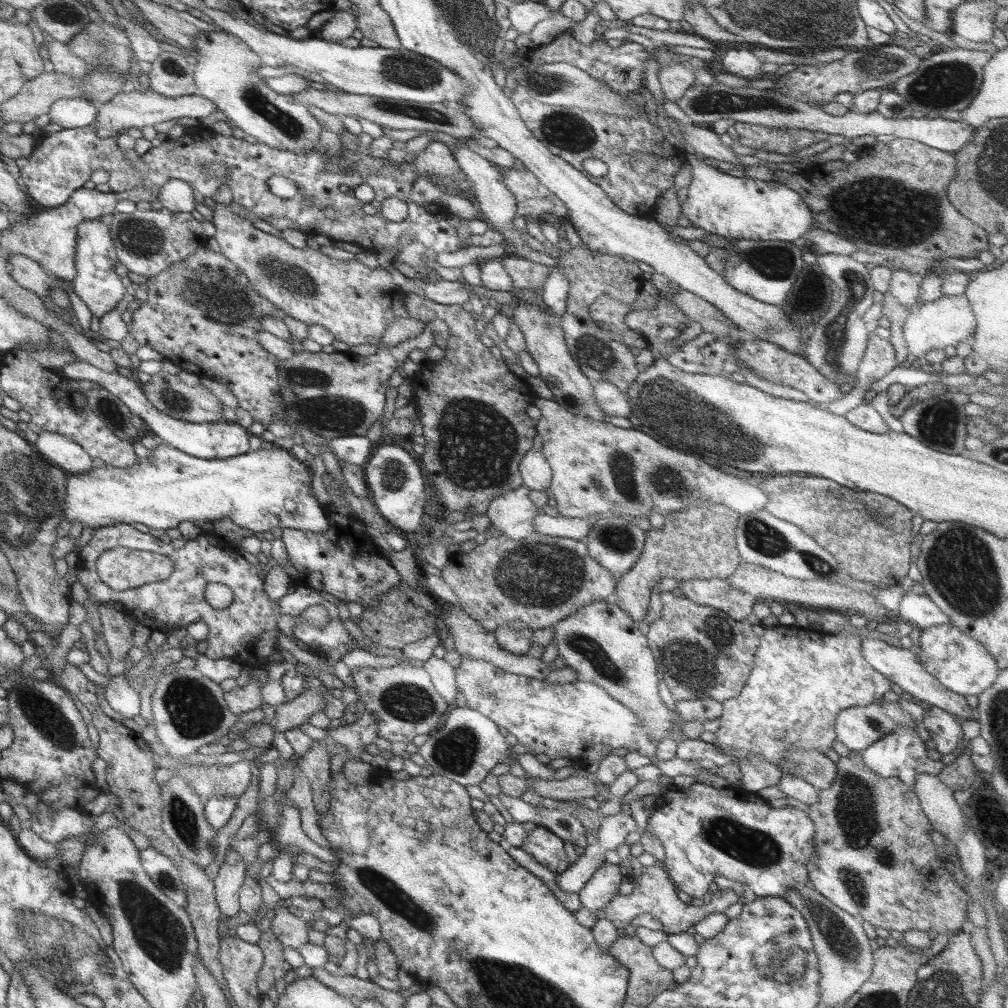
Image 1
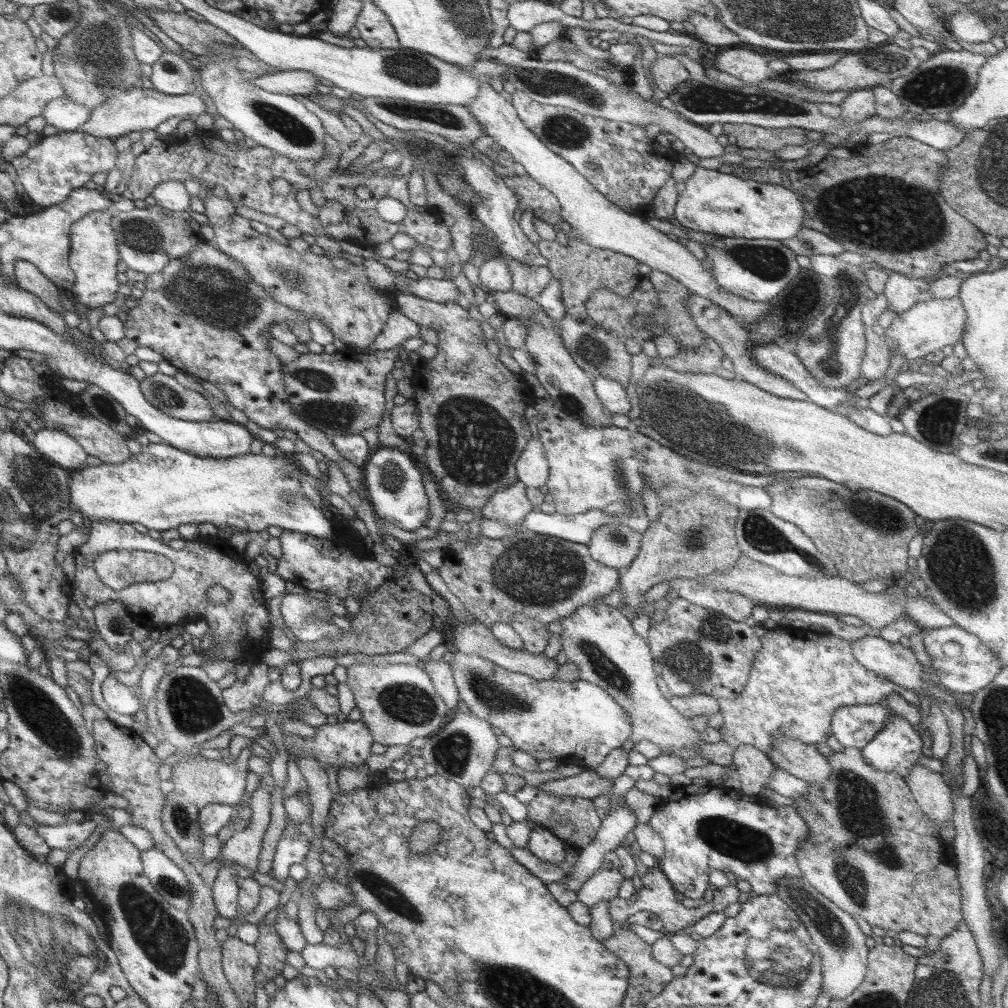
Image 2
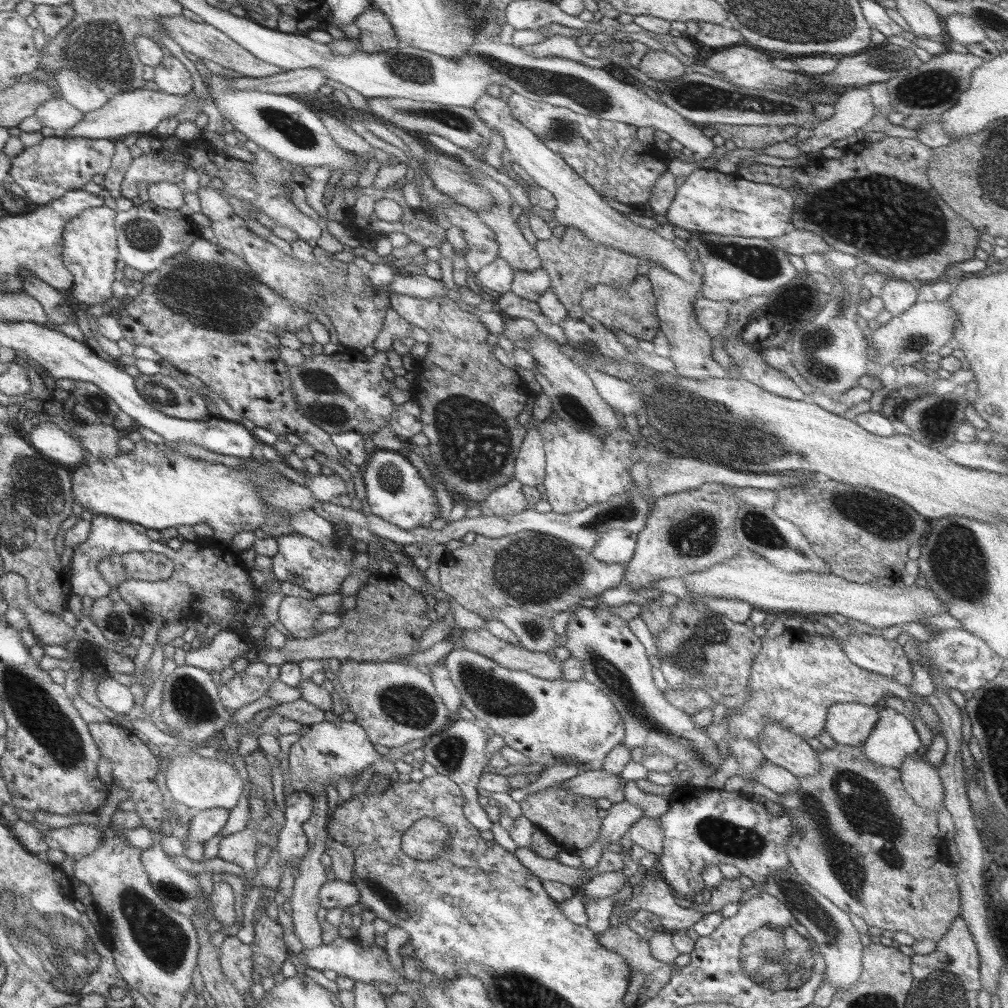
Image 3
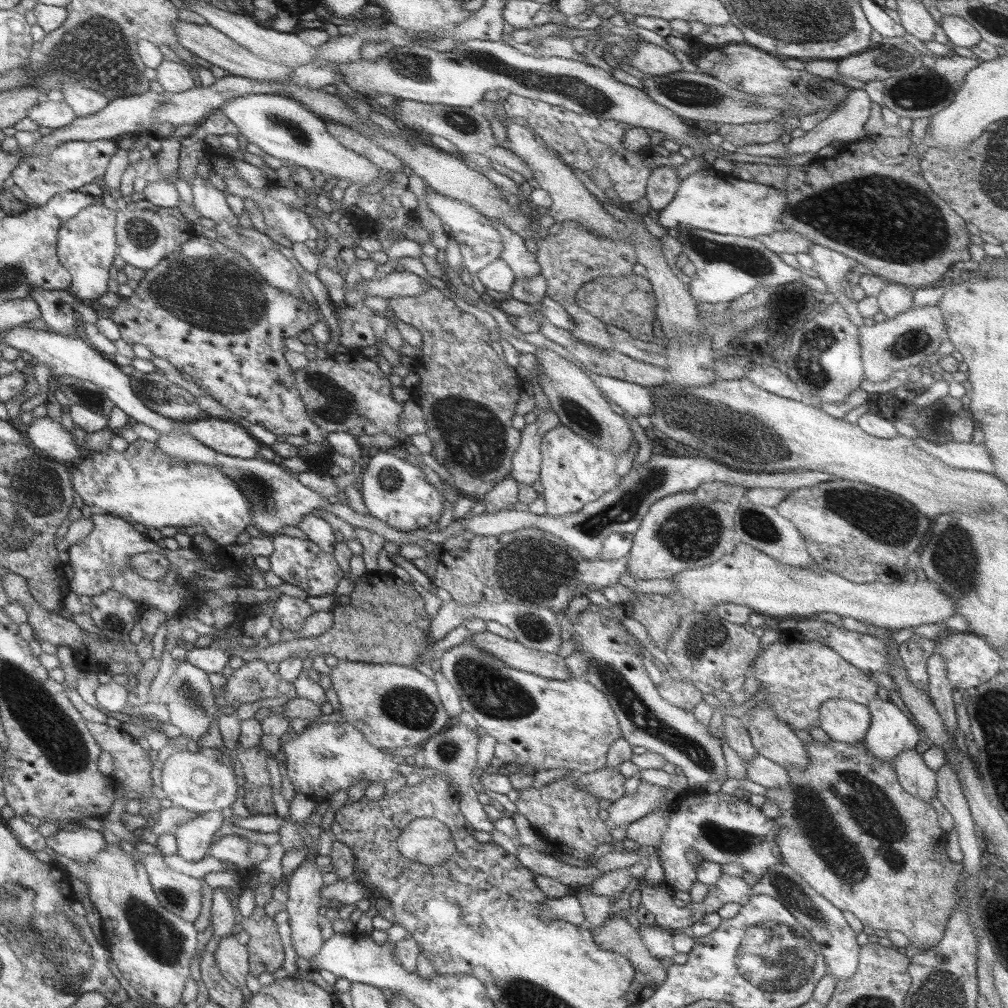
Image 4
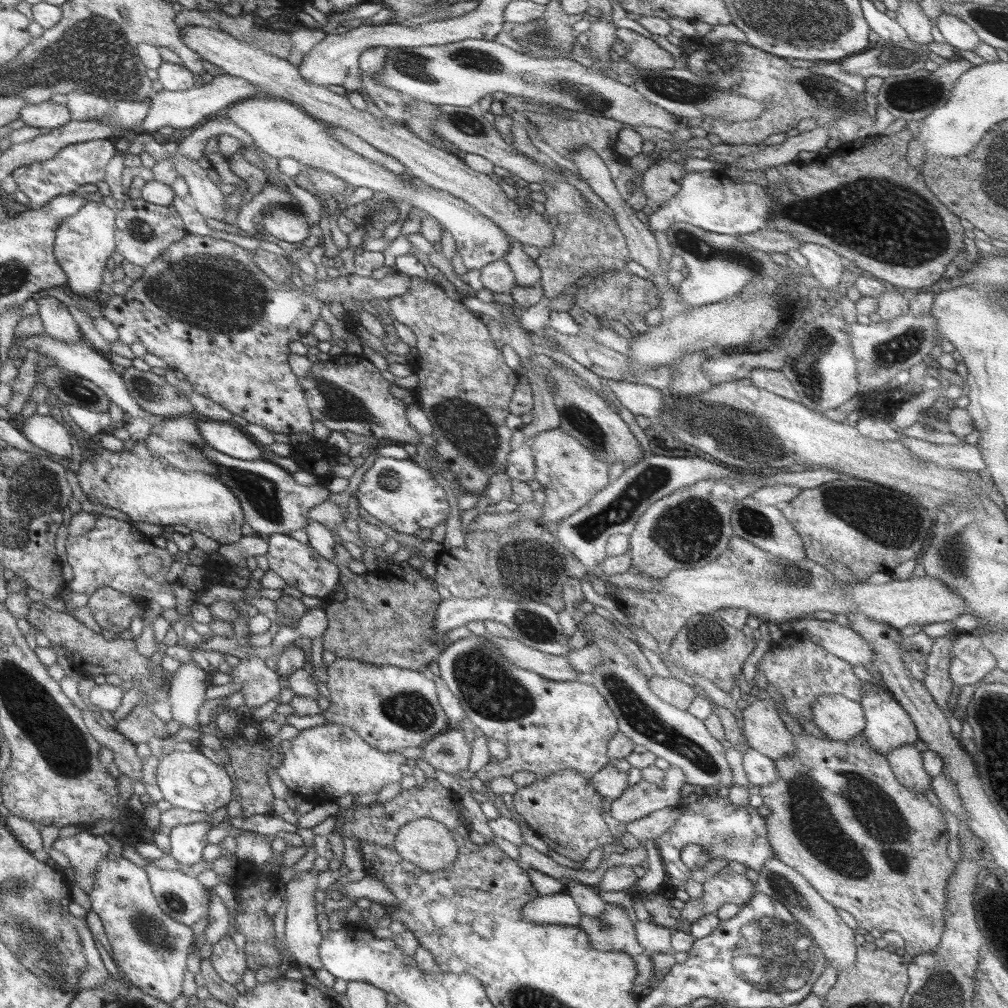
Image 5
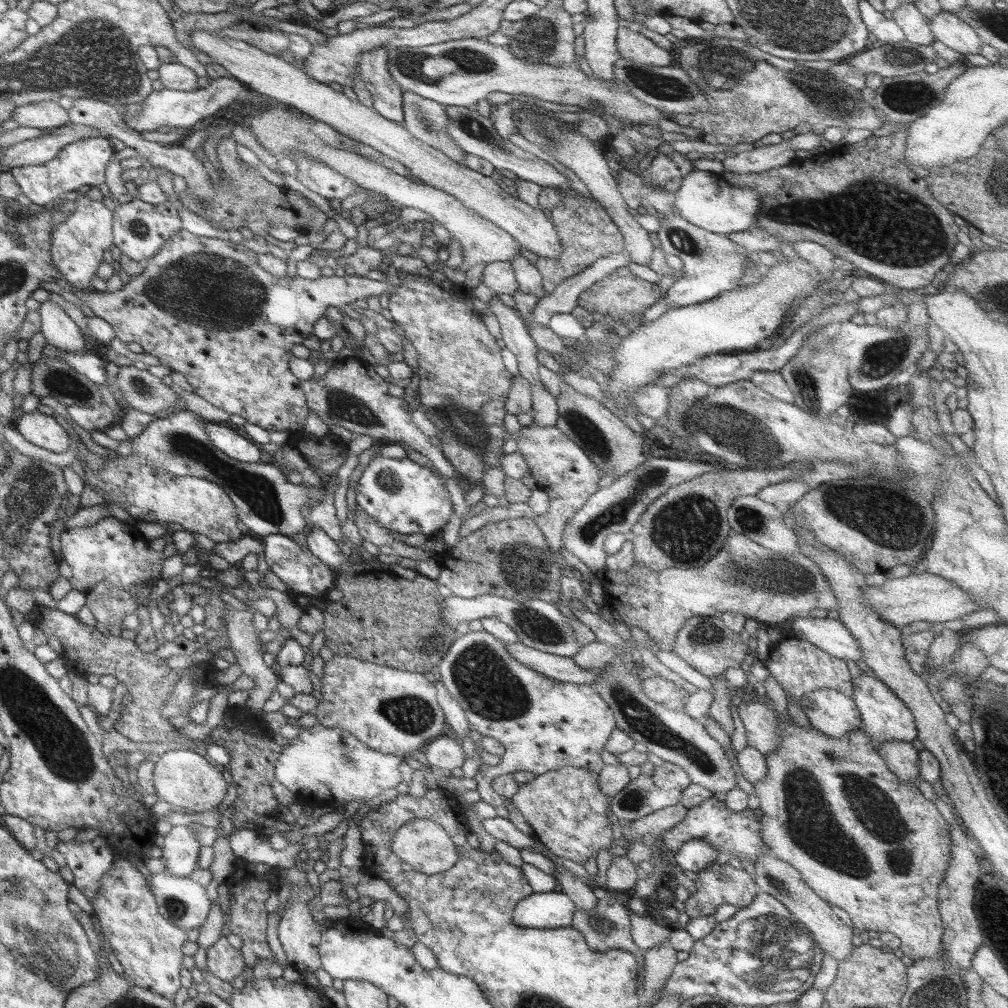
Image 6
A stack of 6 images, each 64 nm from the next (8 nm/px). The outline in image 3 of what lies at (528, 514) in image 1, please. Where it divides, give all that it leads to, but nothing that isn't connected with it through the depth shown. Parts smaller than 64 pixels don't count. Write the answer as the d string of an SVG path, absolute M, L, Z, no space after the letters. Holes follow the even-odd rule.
M511 478L507 484L495 488L481 504L477 504L477 508L483 516L509 516L521 512L527 506L521 488L523 484Z

